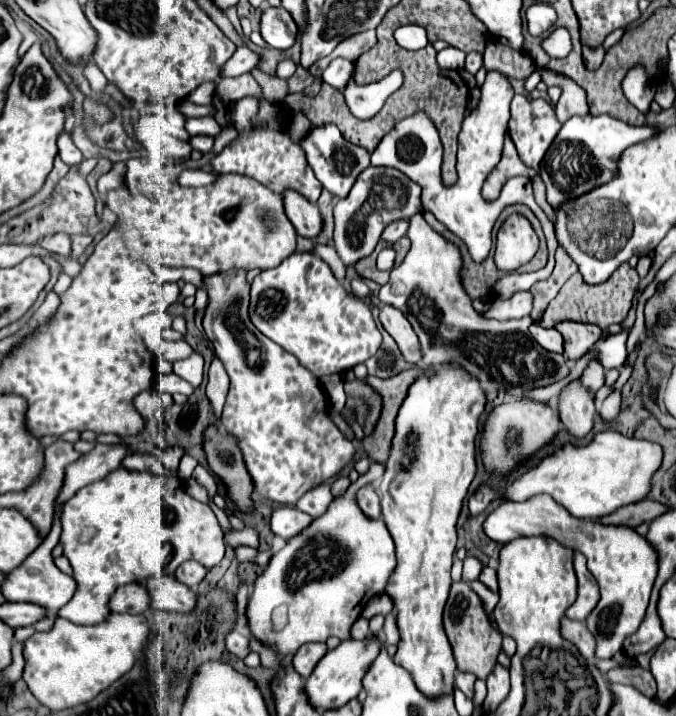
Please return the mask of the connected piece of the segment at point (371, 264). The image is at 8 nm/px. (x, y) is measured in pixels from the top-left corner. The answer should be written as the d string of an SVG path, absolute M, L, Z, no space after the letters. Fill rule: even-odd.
M380 242L380 244L376 246L374 254L370 254L370 256L366 256L366 258L362 258L362 260L356 262L356 272L358 272L360 276L364 276L364 278L370 278L370 280L378 282L380 286L386 284L386 272L380 272L380 270L376 268L376 256L378 256L378 252L380 252L382 248L386 248L384 242Z

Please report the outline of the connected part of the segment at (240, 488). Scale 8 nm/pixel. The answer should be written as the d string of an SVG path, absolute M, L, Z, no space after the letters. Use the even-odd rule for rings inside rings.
M208 428L208 434L204 438L204 450L208 456L210 470L226 484L228 498L240 508L250 510L252 508L252 478L246 474L246 466L242 460L242 454L236 446L236 440L224 432L222 428Z

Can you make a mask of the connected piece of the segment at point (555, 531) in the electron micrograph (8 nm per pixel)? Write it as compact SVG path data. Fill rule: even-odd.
M536 494L524 502L500 504L486 516L482 528L490 540L502 544L520 536L544 534L560 540L562 546L580 550L588 558L588 570L600 588L600 600L586 620L586 628L596 640L598 658L612 658L622 648L624 640L638 630L656 578L656 550L652 550L652 546L644 542L644 536L636 534L632 528L600 526L592 520L574 520L548 494Z

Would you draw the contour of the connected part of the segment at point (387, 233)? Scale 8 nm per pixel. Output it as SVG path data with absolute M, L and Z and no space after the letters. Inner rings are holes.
M396 220L396 222L392 222L392 224L388 224L384 228L384 232L382 232L380 238L384 242L388 242L388 244L394 244L396 240L400 240L406 234L406 230L408 230L408 222L406 220Z

